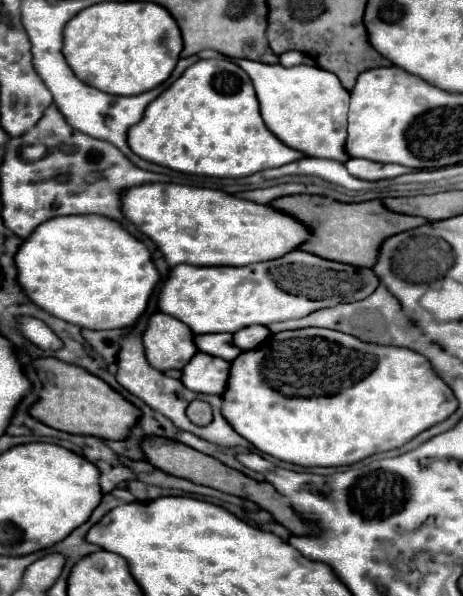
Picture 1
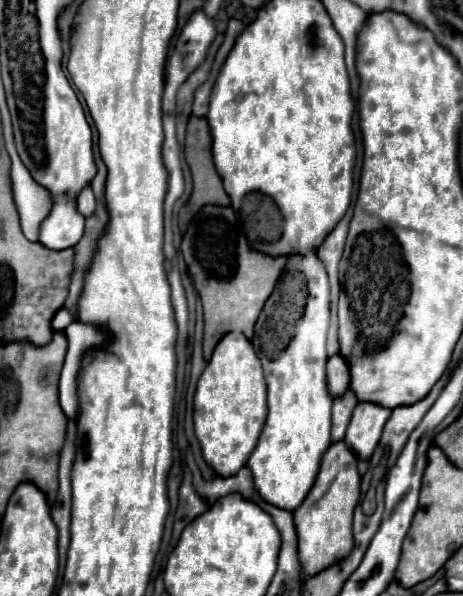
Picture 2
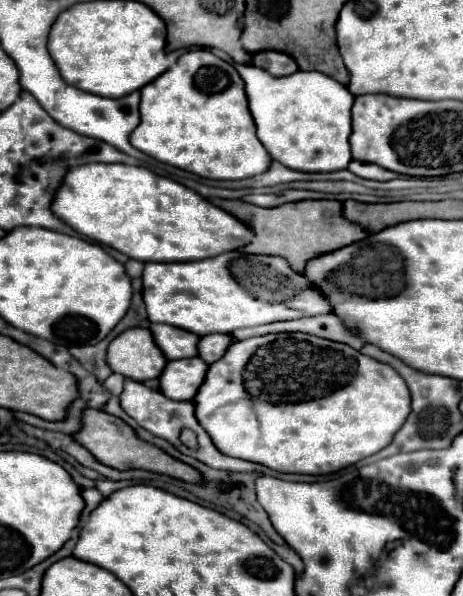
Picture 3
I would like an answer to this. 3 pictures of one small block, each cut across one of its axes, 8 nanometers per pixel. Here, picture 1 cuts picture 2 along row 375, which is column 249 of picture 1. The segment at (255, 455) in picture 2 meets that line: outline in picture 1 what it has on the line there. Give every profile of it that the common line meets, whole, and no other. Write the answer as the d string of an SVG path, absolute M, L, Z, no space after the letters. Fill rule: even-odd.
M294 250L272 262L248 266L192 266L178 264L170 270L160 294L158 310L184 322L194 334L238 332L252 324L270 324L302 318L322 308L368 298L378 286L370 268L354 268L330 262L314 254ZM328 284L328 286L326 286ZM300 288L304 288L300 292ZM322 296L322 298L310 298Z

